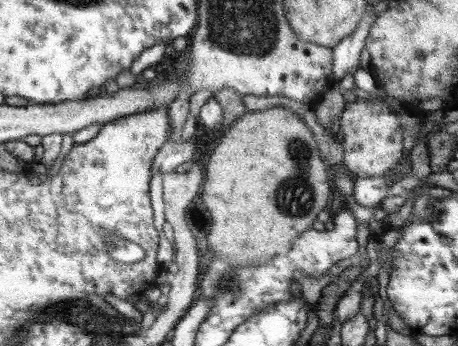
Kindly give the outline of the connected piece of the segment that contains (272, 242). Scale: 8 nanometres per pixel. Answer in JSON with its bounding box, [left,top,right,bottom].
[202,107,330,267]

